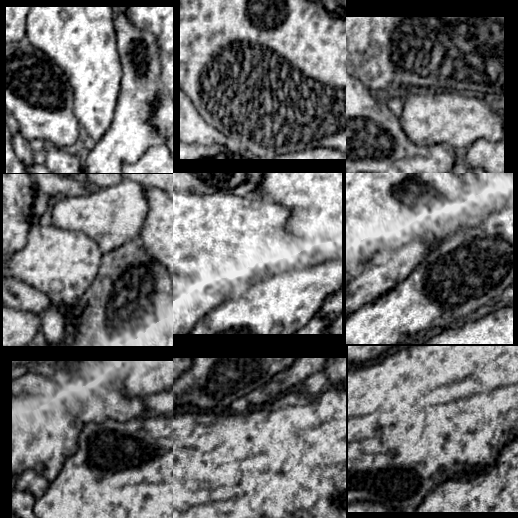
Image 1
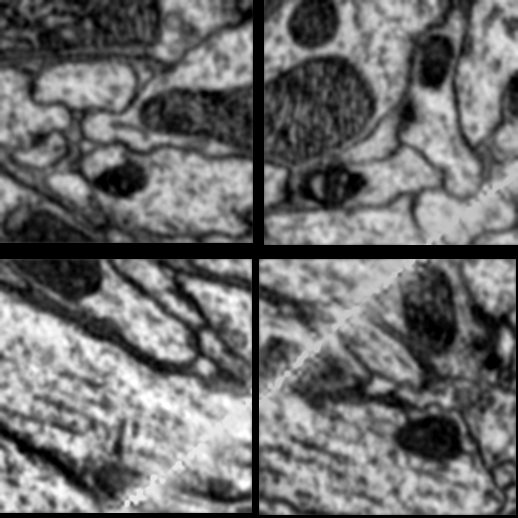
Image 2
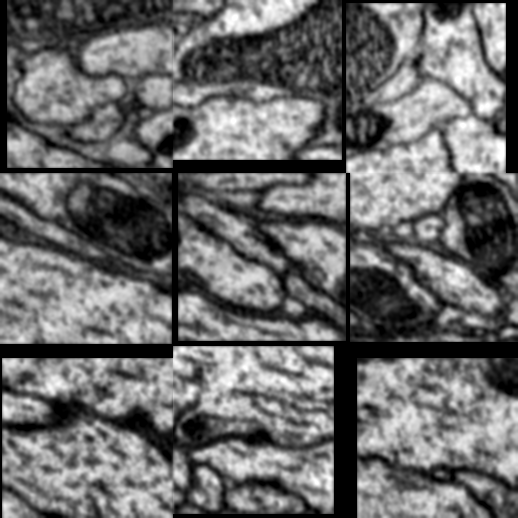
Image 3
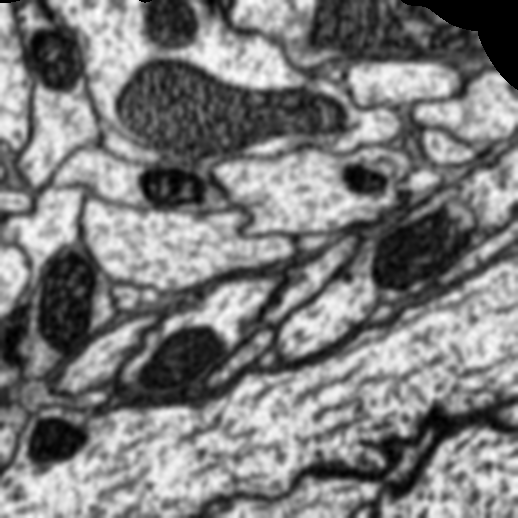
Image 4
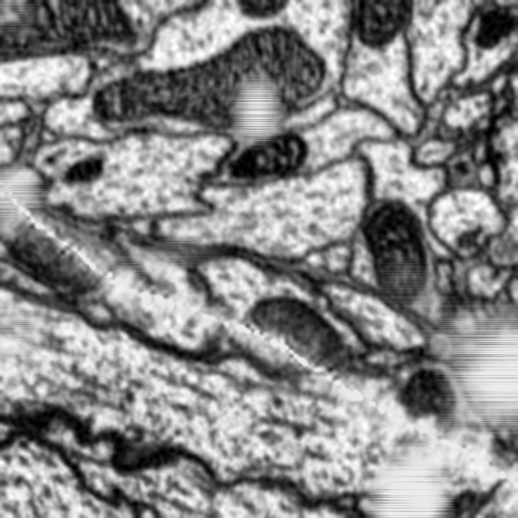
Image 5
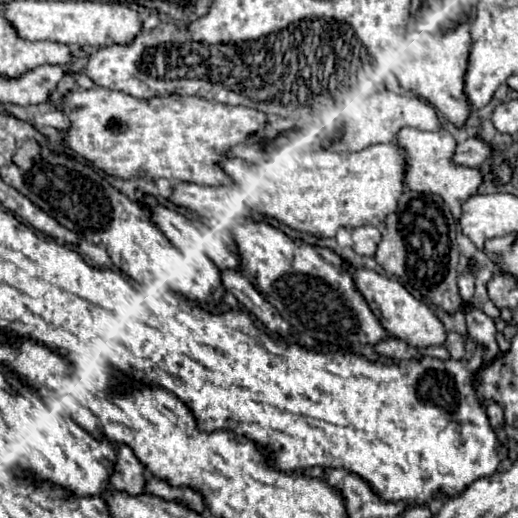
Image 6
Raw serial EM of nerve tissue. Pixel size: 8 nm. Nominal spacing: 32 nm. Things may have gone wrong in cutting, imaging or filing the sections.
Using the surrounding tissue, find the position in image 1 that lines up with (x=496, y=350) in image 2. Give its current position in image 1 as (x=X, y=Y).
(x=62, y=339)

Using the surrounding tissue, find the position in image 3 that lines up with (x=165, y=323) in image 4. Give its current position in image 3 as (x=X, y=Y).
(x=392, y=259)

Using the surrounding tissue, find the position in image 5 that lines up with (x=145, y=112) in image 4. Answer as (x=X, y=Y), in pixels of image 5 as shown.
(x=297, y=77)

